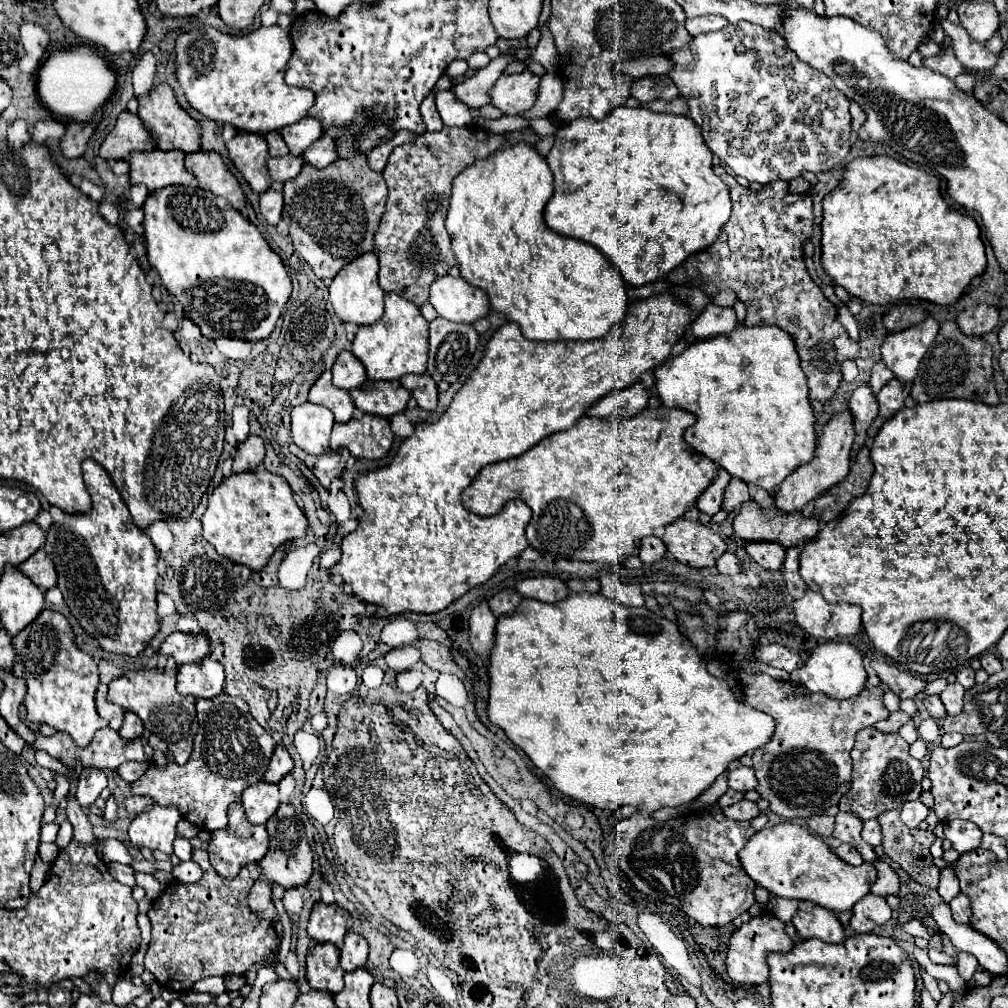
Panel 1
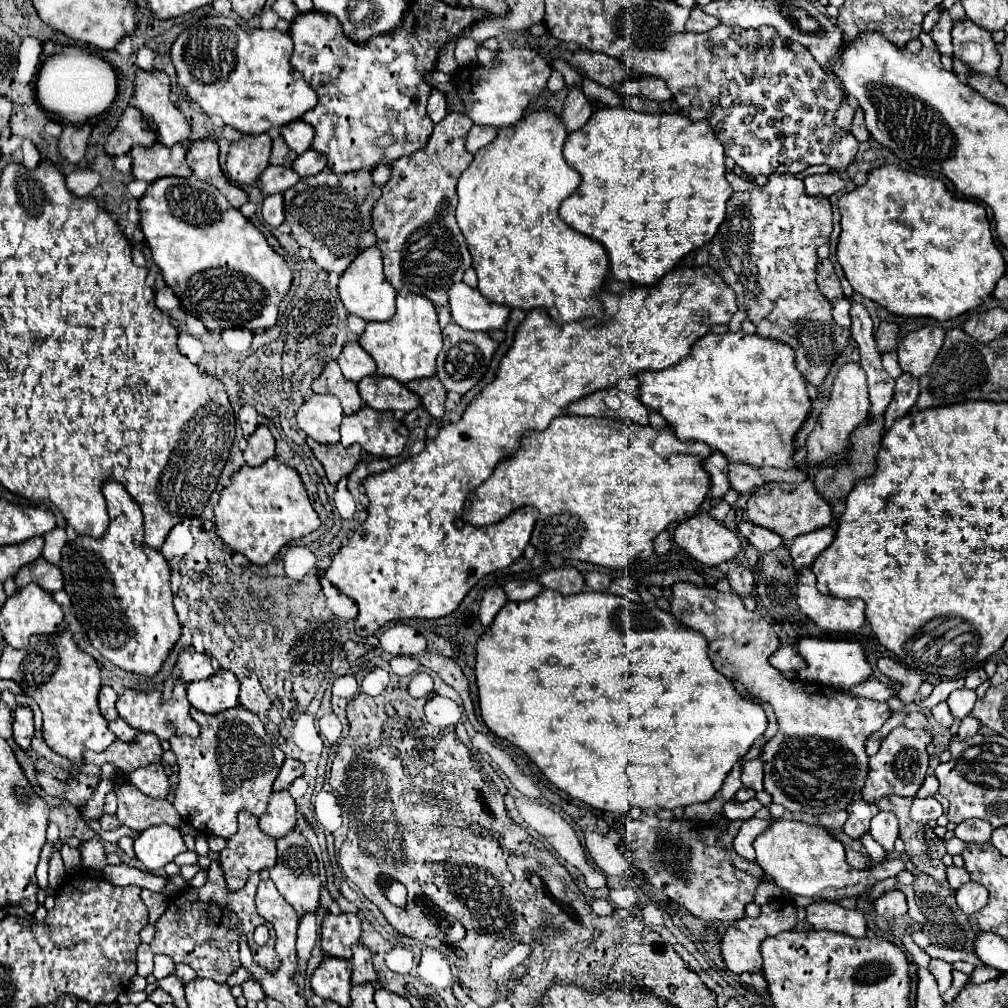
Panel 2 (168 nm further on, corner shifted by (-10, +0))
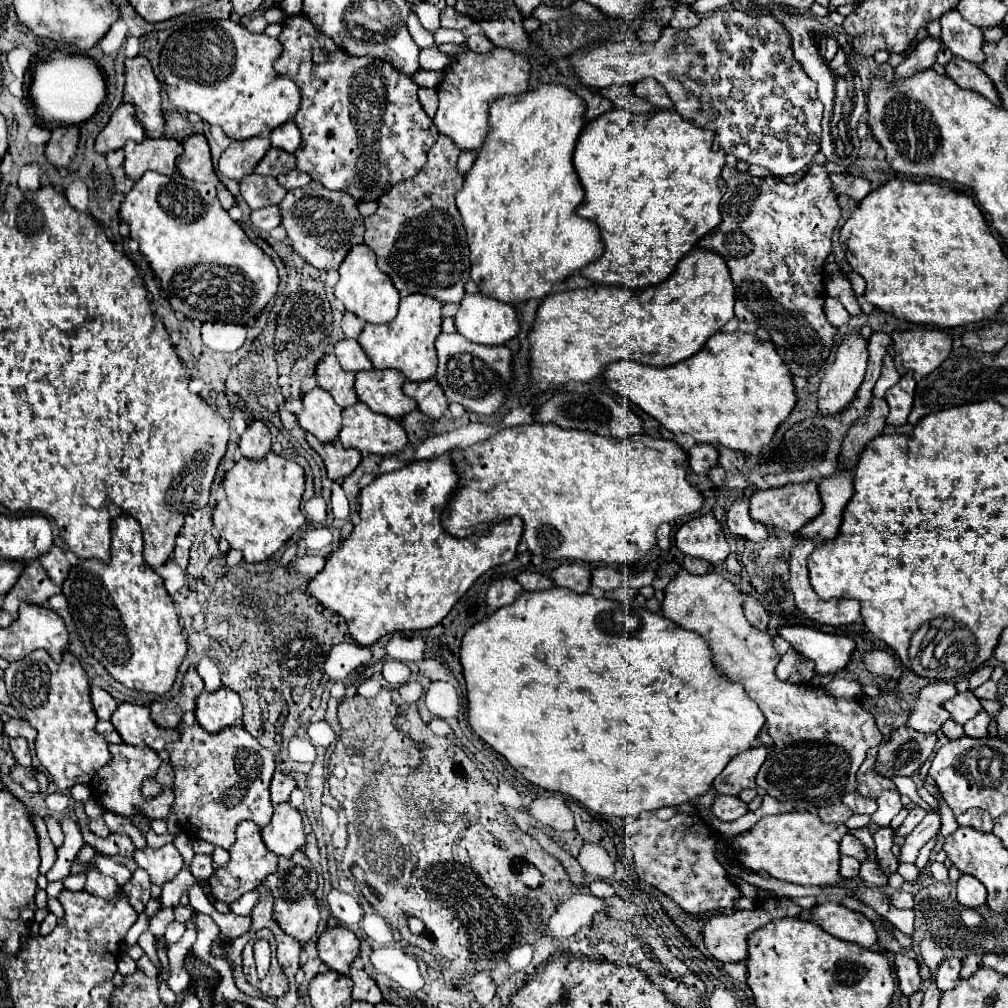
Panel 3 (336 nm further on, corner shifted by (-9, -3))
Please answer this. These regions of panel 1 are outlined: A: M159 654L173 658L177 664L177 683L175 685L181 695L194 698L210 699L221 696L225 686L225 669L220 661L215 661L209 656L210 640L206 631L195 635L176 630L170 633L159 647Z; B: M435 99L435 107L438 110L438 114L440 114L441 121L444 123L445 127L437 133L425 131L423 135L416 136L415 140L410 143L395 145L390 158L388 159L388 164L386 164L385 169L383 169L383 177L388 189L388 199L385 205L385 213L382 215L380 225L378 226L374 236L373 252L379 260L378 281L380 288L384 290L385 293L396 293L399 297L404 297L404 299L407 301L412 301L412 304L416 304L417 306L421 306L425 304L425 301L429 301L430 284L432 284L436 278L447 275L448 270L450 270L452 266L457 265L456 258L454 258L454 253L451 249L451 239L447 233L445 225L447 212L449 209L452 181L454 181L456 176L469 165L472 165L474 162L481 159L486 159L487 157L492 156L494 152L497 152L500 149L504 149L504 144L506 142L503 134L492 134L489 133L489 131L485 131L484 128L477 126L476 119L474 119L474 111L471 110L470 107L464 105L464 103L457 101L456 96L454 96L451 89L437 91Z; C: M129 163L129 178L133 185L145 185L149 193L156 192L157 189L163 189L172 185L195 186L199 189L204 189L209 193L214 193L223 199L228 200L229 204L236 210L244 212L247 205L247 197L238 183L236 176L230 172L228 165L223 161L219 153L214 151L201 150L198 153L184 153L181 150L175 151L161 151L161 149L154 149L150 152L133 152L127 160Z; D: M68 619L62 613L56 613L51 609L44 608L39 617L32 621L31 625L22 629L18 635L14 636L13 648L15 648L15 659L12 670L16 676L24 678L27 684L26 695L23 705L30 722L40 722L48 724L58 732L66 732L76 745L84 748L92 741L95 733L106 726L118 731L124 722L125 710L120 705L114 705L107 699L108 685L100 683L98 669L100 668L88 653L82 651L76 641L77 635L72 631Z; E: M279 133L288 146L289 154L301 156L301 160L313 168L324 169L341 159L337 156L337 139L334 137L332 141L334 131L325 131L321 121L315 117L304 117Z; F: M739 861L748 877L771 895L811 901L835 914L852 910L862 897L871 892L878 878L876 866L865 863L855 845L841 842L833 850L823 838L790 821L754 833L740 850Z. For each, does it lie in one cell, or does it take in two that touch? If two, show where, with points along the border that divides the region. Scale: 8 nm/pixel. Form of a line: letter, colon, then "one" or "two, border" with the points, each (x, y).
A: two, border (208, 656), (199, 661), (182, 663), (177, 666)
B: two, border (475, 125), (464, 127), (445, 126)
C: two, border (186, 154), (184, 166), (196, 180), (196, 184)
D: two, border (100, 683), (97, 686), (94, 698), (96, 712), (107, 721), (108, 725)
E: two, border (325, 131), (313, 143), (301, 155)
F: two, border (835, 850), (843, 860), (850, 864), (859, 865), (864, 862)

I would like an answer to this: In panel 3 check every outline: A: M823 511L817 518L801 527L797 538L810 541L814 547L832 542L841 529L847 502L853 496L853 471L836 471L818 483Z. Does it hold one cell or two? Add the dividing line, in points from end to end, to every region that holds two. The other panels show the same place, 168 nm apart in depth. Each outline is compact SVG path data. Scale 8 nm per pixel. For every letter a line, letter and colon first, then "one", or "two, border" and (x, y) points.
A: one

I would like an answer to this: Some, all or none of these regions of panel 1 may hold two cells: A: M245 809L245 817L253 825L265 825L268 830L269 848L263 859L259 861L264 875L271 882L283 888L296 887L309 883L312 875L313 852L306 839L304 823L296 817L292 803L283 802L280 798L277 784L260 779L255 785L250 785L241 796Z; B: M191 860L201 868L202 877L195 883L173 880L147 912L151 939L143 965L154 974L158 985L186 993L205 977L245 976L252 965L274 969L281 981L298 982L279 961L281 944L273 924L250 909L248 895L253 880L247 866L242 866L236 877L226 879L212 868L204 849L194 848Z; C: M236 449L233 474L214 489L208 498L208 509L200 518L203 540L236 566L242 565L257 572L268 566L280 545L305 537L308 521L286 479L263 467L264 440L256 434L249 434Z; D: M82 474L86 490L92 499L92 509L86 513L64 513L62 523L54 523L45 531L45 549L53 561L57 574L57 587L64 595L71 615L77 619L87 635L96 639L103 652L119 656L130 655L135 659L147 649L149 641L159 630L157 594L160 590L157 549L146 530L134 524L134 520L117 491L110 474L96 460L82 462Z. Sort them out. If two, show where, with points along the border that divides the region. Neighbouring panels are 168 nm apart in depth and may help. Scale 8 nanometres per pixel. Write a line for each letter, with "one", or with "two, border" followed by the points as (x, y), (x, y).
A: two, border (282, 802), (274, 813), (265, 824)
B: one
C: two, border (262, 466), (258, 466), (251, 471), (233, 473)
D: one

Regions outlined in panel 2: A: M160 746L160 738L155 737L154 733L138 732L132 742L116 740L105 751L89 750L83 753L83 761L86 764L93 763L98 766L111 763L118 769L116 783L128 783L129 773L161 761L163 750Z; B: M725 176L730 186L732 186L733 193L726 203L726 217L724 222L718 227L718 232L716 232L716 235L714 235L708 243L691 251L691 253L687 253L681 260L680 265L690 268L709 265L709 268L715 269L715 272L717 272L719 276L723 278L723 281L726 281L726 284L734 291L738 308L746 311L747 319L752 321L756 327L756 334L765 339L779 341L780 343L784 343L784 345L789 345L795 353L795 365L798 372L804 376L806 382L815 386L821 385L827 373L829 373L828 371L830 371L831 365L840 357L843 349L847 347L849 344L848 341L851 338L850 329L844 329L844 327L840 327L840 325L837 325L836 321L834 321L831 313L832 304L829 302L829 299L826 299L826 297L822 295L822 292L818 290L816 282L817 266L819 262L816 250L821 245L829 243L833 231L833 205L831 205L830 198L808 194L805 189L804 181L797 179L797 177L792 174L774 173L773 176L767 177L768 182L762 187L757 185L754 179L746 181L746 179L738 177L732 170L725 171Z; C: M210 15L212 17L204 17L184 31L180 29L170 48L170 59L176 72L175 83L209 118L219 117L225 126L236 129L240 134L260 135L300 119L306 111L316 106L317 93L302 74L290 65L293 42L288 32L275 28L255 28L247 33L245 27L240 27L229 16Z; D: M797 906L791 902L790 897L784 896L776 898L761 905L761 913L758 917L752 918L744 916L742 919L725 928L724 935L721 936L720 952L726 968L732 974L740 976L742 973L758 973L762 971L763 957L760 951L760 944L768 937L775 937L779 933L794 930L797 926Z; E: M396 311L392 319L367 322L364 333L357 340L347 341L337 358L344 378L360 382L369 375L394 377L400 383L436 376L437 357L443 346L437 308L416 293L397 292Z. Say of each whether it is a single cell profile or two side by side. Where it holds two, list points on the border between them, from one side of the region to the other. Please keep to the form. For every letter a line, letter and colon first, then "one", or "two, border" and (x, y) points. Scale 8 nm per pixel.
A: one
B: one
C: one
D: one
E: two, border (356, 340), (374, 361), (376, 373)

